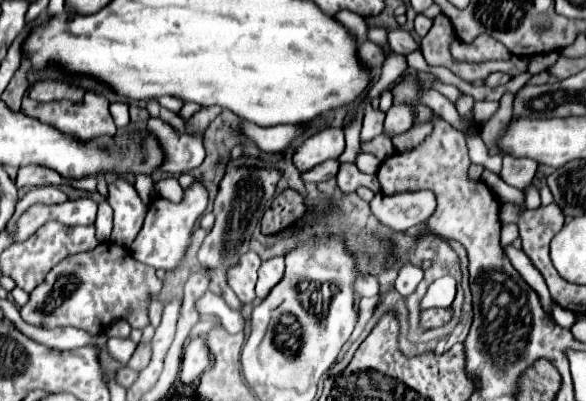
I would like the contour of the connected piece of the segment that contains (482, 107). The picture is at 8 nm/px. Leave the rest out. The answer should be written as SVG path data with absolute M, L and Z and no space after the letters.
M476 101L475 106L473 106L473 120L475 124L485 124L493 114L499 108L499 102L496 101Z

